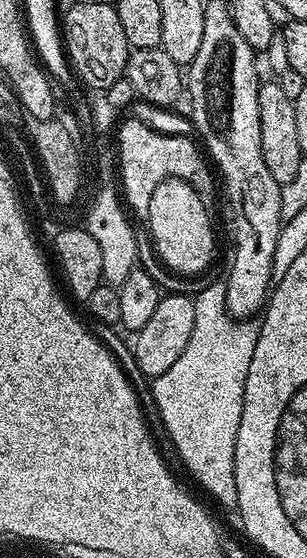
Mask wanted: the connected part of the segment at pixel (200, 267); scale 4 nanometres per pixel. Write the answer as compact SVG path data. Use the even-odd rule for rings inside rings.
M167 179L154 189L146 216L156 255L172 271L180 275L196 275L208 267L216 251L216 235L212 232L210 208L202 205L202 197L181 179Z

